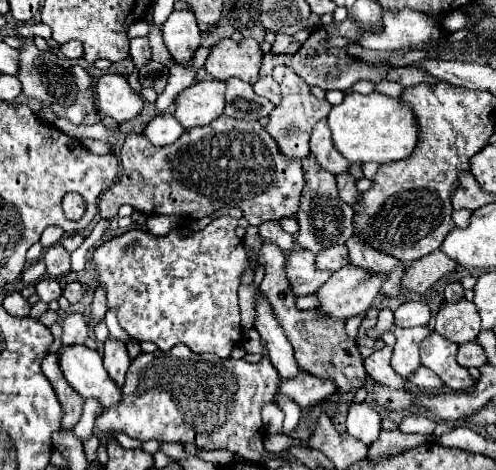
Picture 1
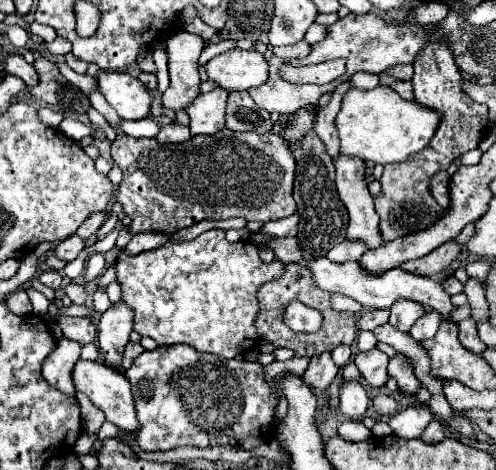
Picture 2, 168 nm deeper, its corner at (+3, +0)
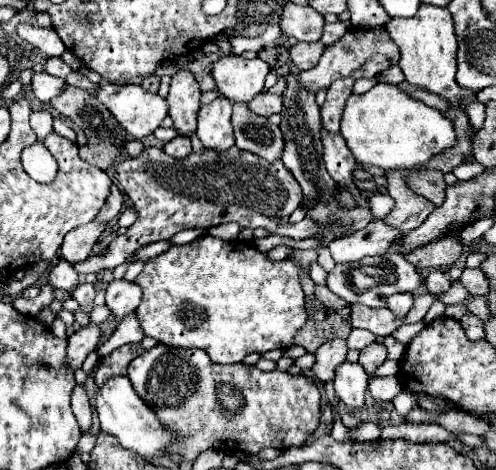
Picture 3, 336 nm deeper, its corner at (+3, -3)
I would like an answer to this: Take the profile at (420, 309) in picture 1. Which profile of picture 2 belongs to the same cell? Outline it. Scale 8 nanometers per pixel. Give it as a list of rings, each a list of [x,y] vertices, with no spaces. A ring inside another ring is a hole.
[[[402,299],[390,307],[390,325],[398,331],[408,333],[420,315],[424,315],[424,307],[420,303]]]

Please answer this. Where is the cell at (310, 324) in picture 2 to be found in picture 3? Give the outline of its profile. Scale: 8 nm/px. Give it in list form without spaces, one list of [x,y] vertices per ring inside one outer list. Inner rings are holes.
[[[208,234],[184,246],[172,246],[168,252],[148,260],[134,282],[144,292],[136,314],[146,336],[166,346],[200,348],[218,364],[238,364],[252,352],[286,350],[294,346],[296,332],[308,320],[300,266],[294,260],[270,260],[268,252],[260,252],[250,244],[224,242]]]

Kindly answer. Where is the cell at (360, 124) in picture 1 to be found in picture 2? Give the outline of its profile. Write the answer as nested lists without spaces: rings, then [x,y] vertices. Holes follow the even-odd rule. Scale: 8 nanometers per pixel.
[[[374,87],[370,91],[350,89],[342,99],[342,109],[336,115],[336,129],[340,135],[340,153],[360,157],[372,163],[406,161],[412,153],[424,149],[436,133],[440,113],[420,107],[416,101],[402,99],[390,87]]]

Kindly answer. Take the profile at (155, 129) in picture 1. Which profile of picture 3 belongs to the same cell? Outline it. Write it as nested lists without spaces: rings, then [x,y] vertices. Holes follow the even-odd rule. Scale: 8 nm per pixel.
[[[176,136],[174,140],[170,140],[168,144],[164,144],[164,152],[172,158],[184,158],[184,156],[190,156],[192,154],[192,144],[188,138],[184,136]]]

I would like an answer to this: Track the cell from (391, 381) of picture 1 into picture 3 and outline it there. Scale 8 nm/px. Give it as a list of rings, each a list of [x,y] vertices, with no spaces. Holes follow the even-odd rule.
[[[372,342],[370,346],[360,350],[360,364],[366,368],[366,374],[372,376],[372,372],[386,360],[386,346],[380,342]]]

